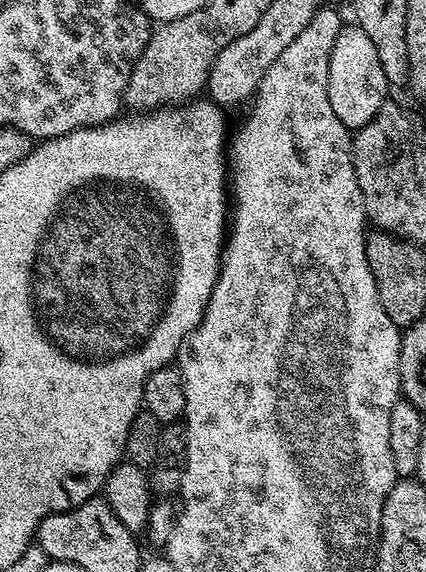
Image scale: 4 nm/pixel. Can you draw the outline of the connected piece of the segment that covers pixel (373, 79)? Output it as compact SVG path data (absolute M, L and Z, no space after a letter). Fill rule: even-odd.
M356 25L343 26L330 52L329 61L329 102L336 117L351 131L366 126L387 102L390 86L384 69L377 58L372 39Z

